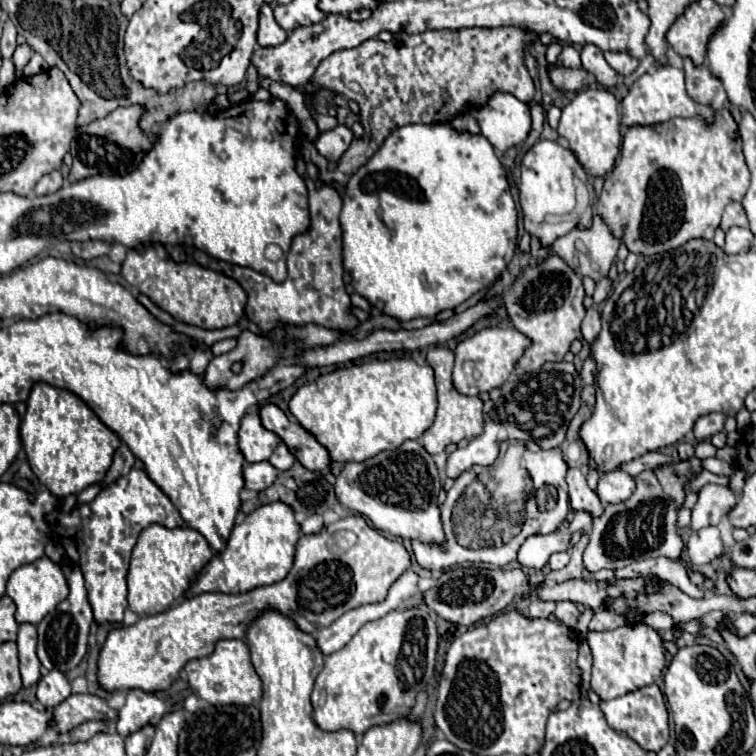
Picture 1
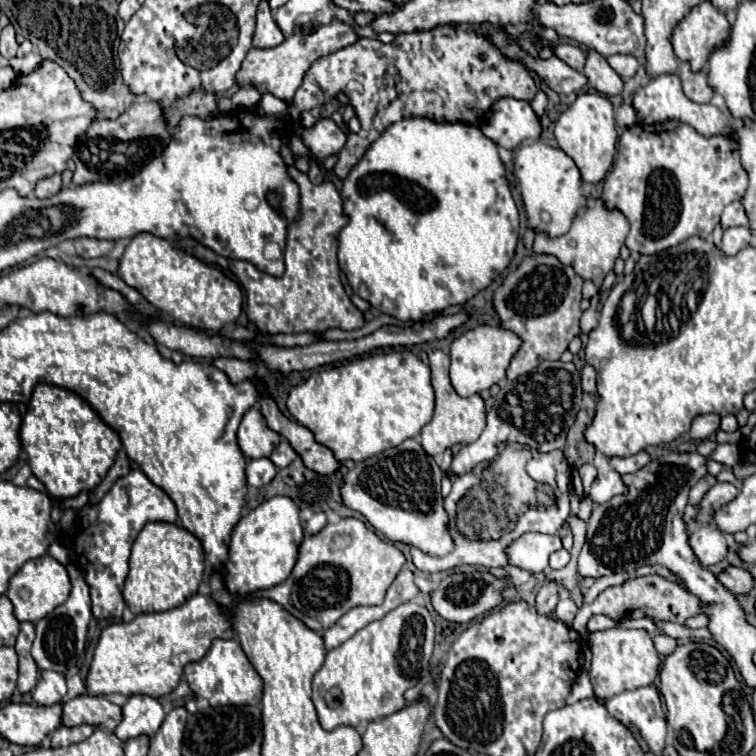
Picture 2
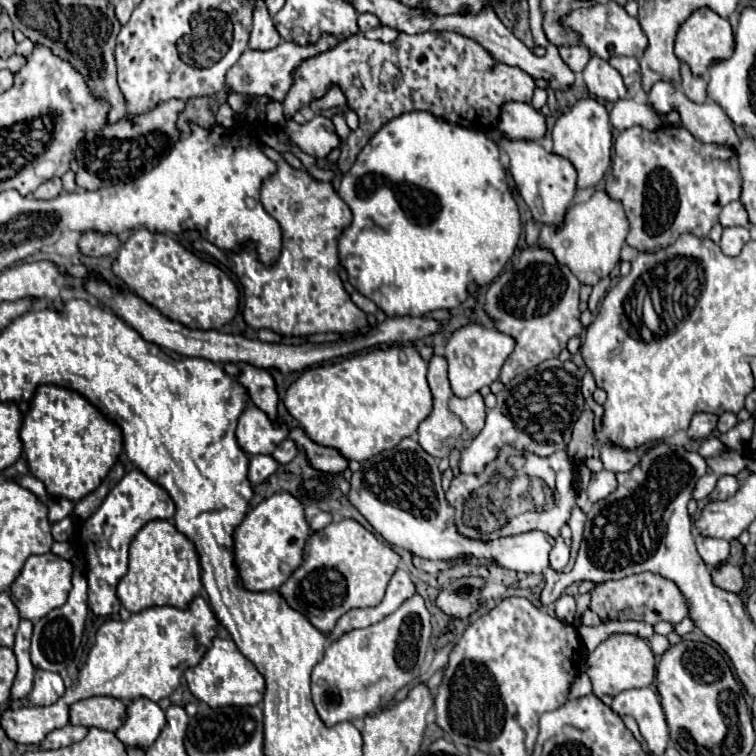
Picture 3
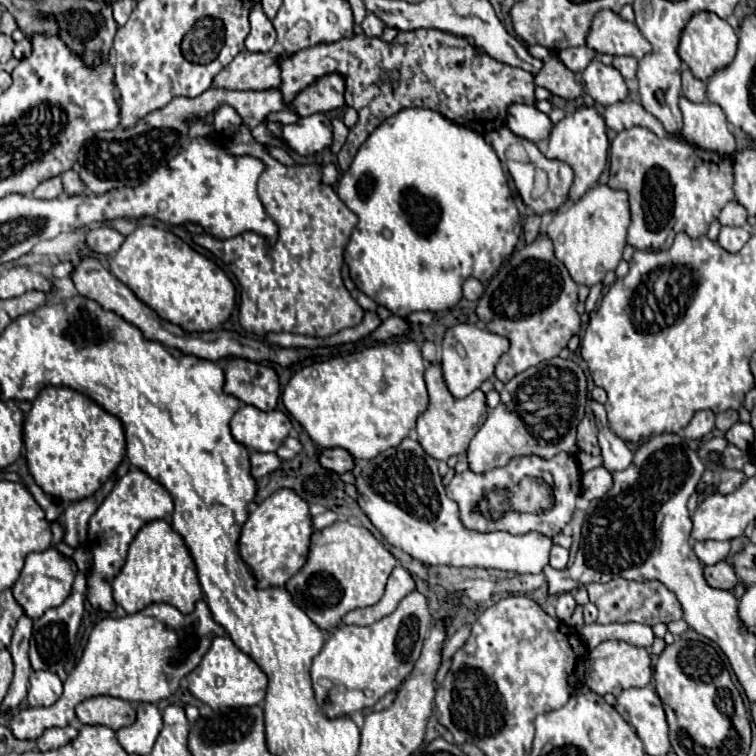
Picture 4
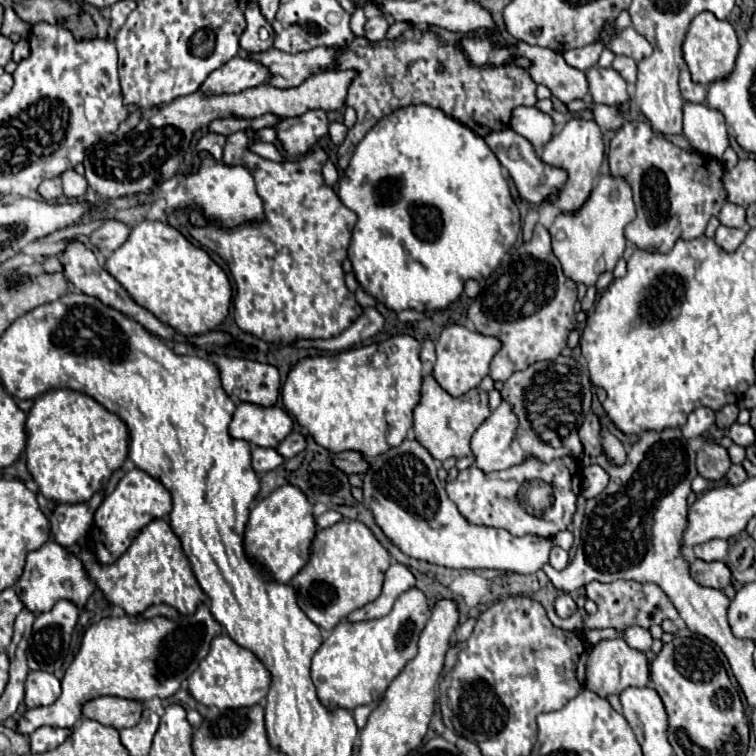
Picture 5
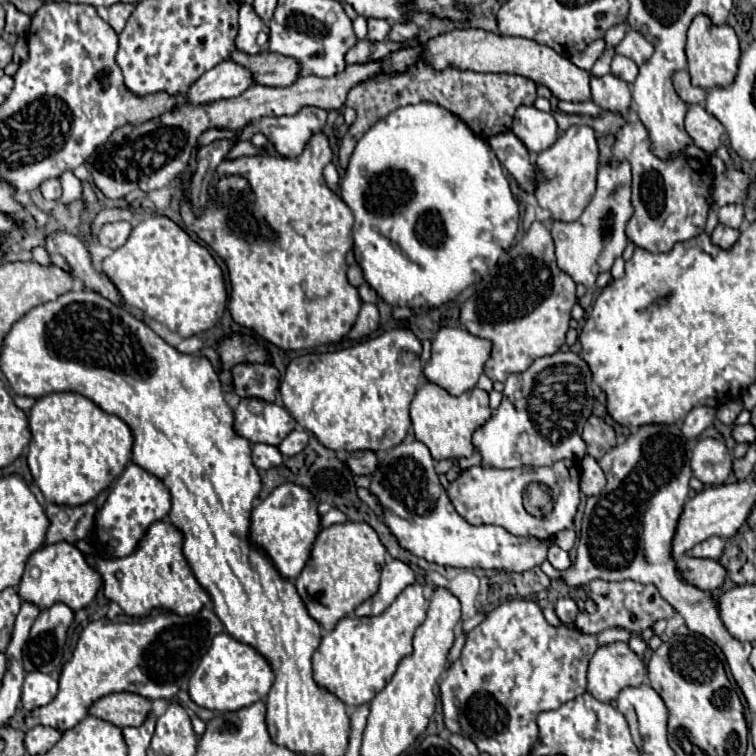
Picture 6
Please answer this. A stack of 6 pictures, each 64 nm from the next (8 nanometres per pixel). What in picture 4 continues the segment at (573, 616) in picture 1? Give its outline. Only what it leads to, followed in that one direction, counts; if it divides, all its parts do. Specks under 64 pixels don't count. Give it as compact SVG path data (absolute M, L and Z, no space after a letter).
M570 592L558 596L558 600L556 600L556 616L558 616L560 622L568 622L574 608L576 608L576 600L574 600L574 596Z

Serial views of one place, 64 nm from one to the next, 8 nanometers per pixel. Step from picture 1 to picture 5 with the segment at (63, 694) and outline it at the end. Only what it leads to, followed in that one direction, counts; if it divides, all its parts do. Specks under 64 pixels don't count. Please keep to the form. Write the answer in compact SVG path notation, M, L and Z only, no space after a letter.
M30 672L26 680L26 706L50 706L60 696L60 680L50 672Z

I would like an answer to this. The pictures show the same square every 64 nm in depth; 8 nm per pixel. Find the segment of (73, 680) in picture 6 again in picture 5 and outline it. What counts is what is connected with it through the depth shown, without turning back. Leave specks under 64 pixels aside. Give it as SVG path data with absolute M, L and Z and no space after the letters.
M158 604L138 614L138 618L102 618L86 630L80 652L68 666L66 680L62 680L60 698L50 706L26 710L16 732L28 736L42 726L72 728L80 718L80 706L98 696L120 696L138 702L170 698L198 668L210 650L210 642L220 634L222 626L212 618L206 604L198 606L192 616L182 616L176 608Z

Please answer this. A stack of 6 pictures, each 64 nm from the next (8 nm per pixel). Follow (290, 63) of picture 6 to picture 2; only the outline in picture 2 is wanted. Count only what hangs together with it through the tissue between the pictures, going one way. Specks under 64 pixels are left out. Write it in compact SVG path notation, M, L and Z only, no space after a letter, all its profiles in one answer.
M434 28L428 32L396 34L390 44L376 38L360 38L348 48L316 60L308 76L304 76L304 84L296 90L288 114L296 118L300 112L324 104L324 96L340 92L350 98L362 124L358 134L348 136L332 170L334 176L344 180L390 124L404 118L428 118L434 122L482 126L494 100L510 96L530 102L536 94L536 84L524 64L506 58L490 36L472 28Z

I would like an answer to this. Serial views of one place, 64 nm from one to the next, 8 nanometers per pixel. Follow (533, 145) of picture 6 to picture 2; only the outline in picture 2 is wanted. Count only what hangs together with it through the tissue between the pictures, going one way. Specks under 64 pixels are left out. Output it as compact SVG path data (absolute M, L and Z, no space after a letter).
M498 98L486 112L482 134L506 150L514 150L524 140L540 136L540 120L528 102Z

